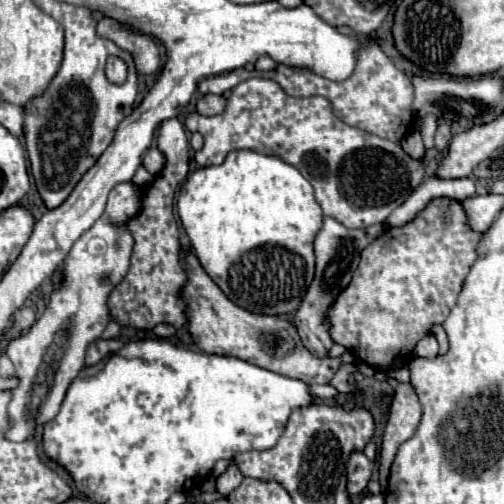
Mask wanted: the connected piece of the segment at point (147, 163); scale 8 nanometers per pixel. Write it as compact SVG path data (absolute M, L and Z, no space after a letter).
M150 147L144 155L144 167L150 171L150 173L158 173L162 167L164 167L164 155L156 149L156 147Z

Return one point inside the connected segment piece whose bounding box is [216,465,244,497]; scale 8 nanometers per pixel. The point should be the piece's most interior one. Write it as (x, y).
(227, 482)

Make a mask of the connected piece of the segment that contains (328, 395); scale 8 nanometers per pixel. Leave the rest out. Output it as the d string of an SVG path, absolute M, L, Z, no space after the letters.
M310 385L310 391L312 391L312 395L316 395L318 399L324 399L324 401L330 401L340 395L340 391L334 389L332 385Z

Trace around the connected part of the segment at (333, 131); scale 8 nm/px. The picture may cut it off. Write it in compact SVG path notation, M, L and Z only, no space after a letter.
M248 79L232 89L232 97L226 103L226 111L216 117L204 117L200 113L190 113L186 117L186 129L198 131L204 137L204 147L196 151L194 161L200 167L222 165L226 155L236 149L252 149L264 155L278 155L286 163L294 165L304 173L316 191L316 201L322 213L338 219L346 227L370 227L374 223L384 223L388 215L402 205L424 179L424 161L408 157L398 143L376 137L352 125L346 125L332 113L332 105L324 97L292 97L280 89L272 79Z

